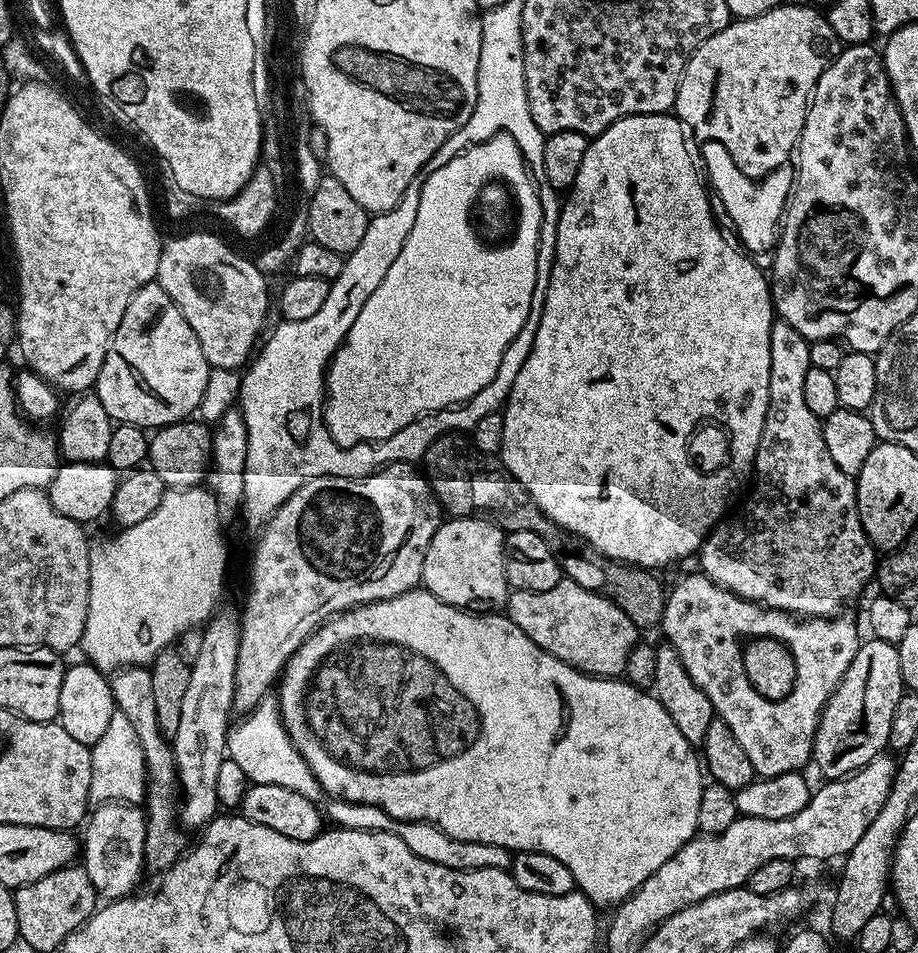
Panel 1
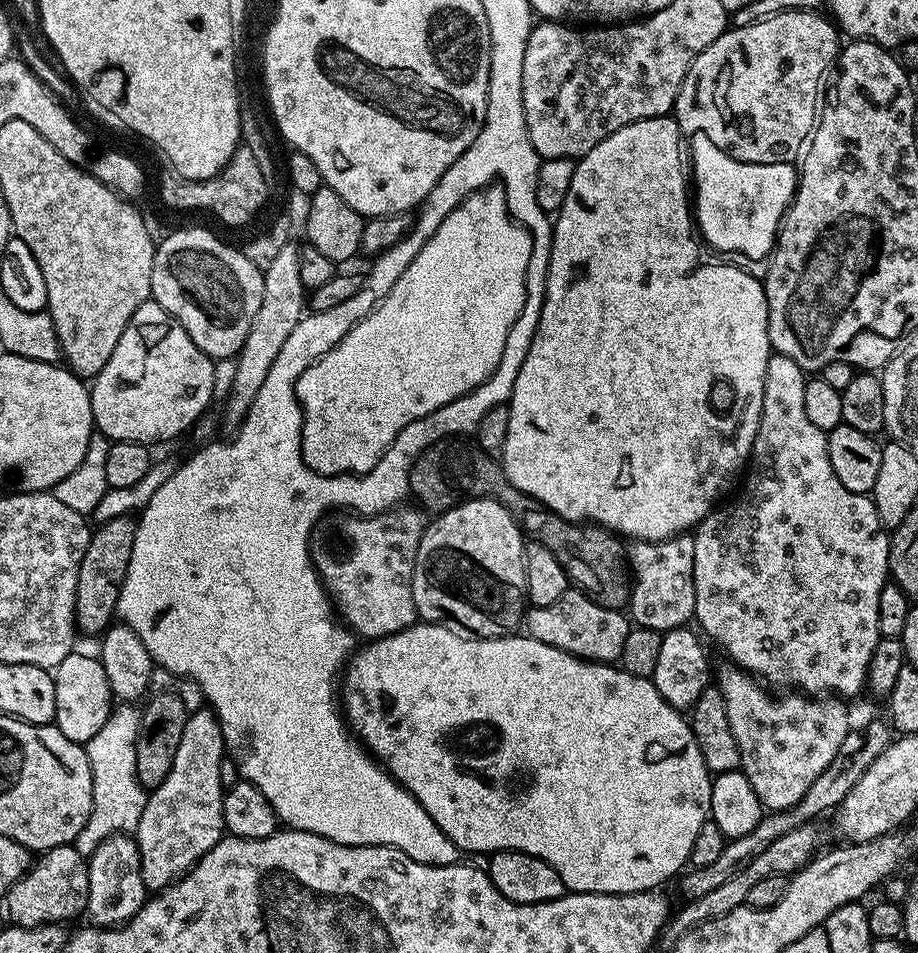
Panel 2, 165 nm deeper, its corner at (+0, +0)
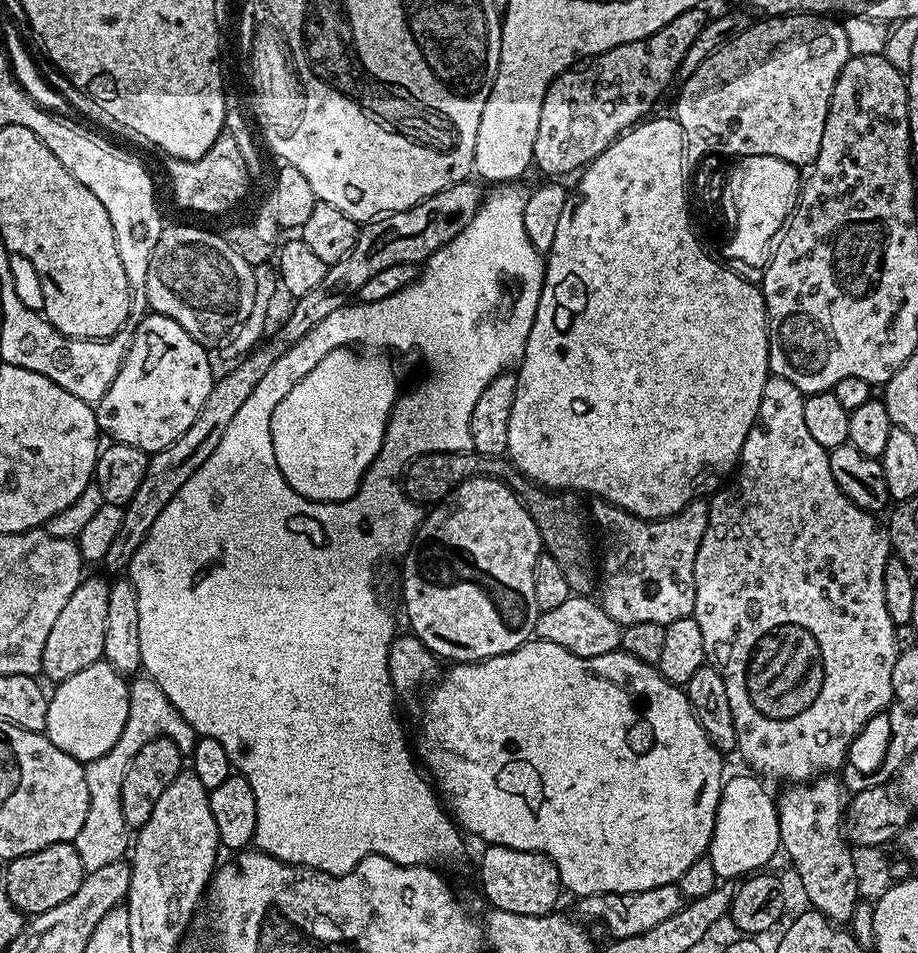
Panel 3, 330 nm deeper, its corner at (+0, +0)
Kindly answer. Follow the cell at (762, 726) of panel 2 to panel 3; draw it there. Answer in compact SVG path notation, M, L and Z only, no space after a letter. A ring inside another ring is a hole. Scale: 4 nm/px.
M821 774L811 782L800 782L785 788L788 789L781 796L779 794L775 801L783 855L786 854L792 859L792 864L796 867L796 876L800 879L800 888L804 891L805 898L812 903L809 905L815 911L821 912L827 920L841 926L847 925L862 899L857 875L854 874L853 849L846 843L846 836L842 831L842 825L846 820L846 796L842 791L841 781L835 775Z

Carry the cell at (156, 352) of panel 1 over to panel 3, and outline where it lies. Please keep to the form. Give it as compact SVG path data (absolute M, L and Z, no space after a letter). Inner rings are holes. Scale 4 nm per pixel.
M145 315L141 324L135 325L132 345L118 370L118 378L95 405L96 424L109 441L134 446L149 454L162 450L198 418L206 394L214 383L212 364L203 343L182 330L178 322L165 316Z

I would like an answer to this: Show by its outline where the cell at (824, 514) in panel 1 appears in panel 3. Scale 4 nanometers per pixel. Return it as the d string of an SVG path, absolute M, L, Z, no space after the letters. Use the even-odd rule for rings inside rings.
M769 375L766 386L762 386L762 402L758 402L758 414L750 434L746 434L746 442L740 451L740 463L731 477L730 483L723 490L717 491L715 495L708 500L708 521L706 522L706 534L702 534L702 546L698 546L698 558L694 558L694 610L692 615L696 617L698 626L702 626L702 646L704 647L704 659L711 664L718 674L726 682L726 695L730 698L730 710L734 714L734 730L736 731L736 747L738 756L741 756L749 764L753 773L761 777L769 776L772 780L788 780L784 782L808 782L821 774L832 774L845 767L848 759L848 752L851 744L854 742L856 735L862 731L871 719L881 712L885 711L893 703L894 697L892 687L890 686L890 677L894 675L894 662L898 651L895 644L895 628L890 618L890 613L886 610L886 597L882 595L882 570L886 570L886 562L890 555L890 545L888 542L888 530L883 523L880 524L875 515L866 510L862 510L834 482L834 474L830 474L830 462L828 461L829 449L818 446L818 441L810 435L810 429L806 427L806 421L802 406L804 405L805 393L794 386L794 382L786 382L786 378L781 376Z

